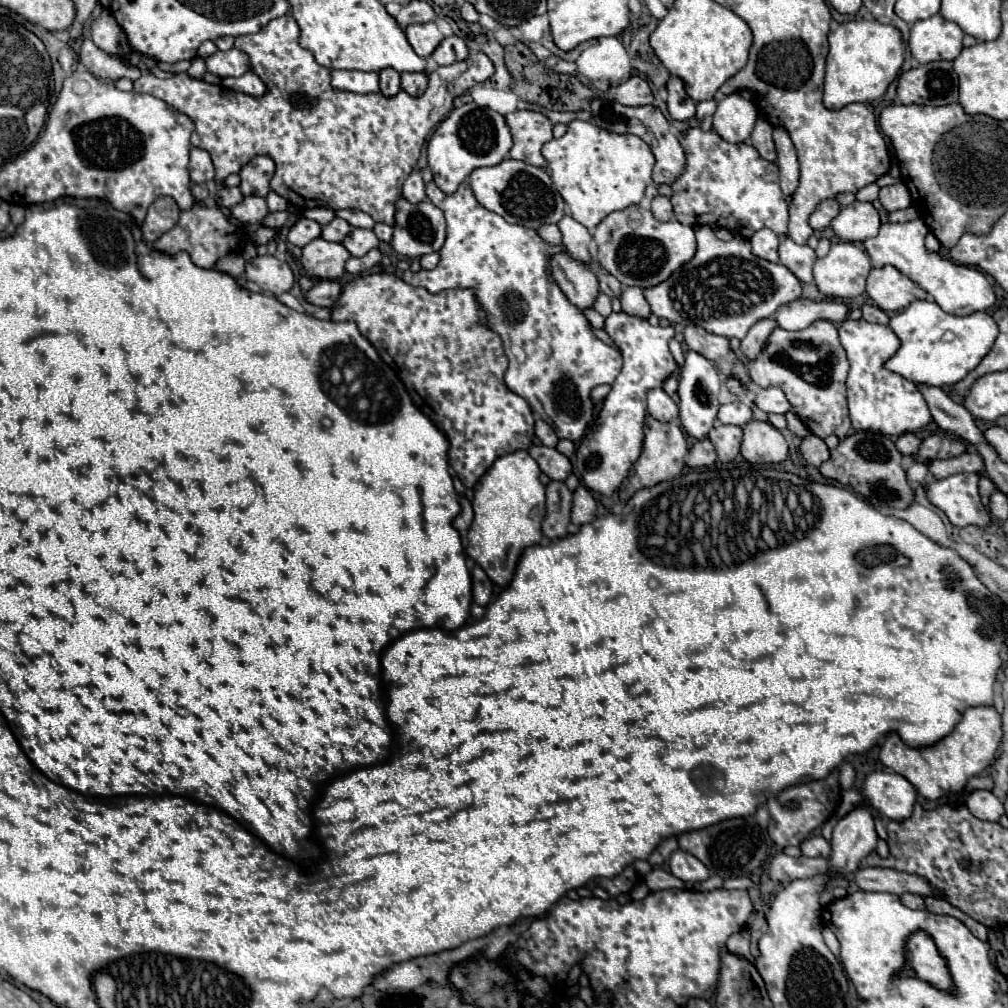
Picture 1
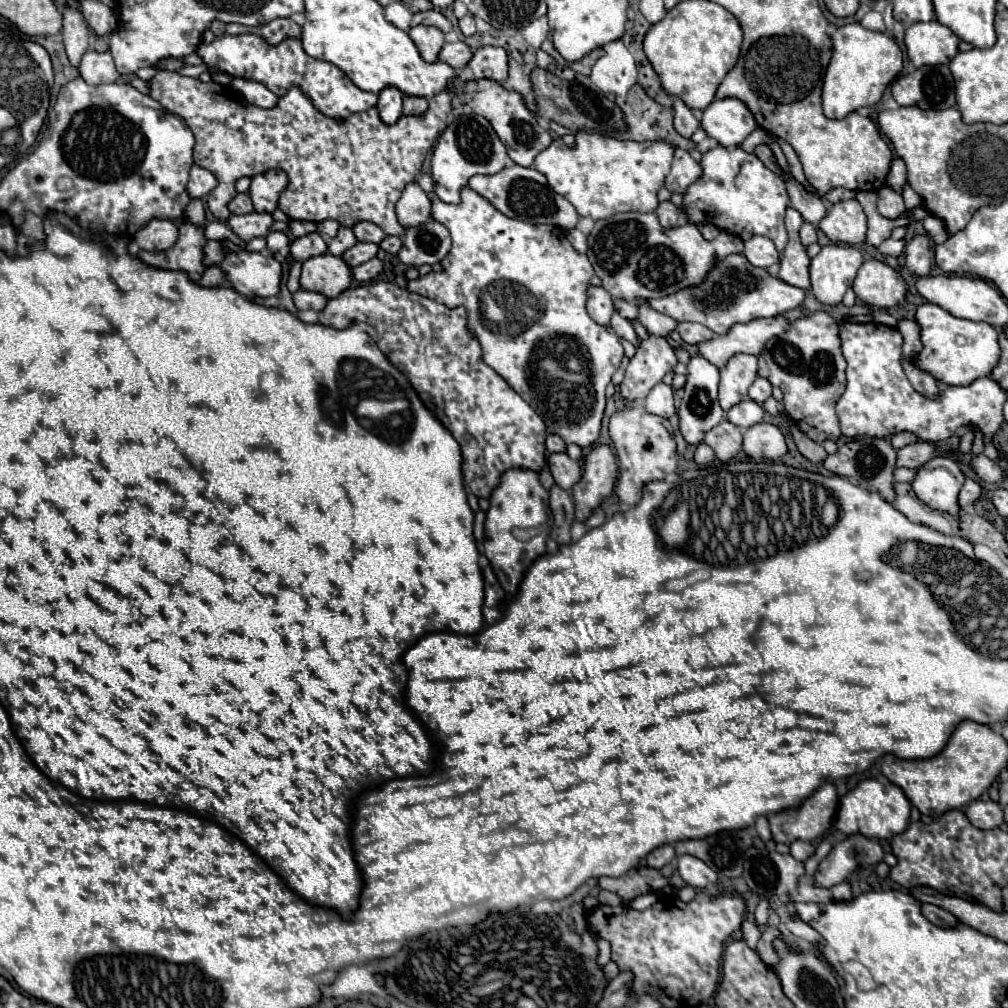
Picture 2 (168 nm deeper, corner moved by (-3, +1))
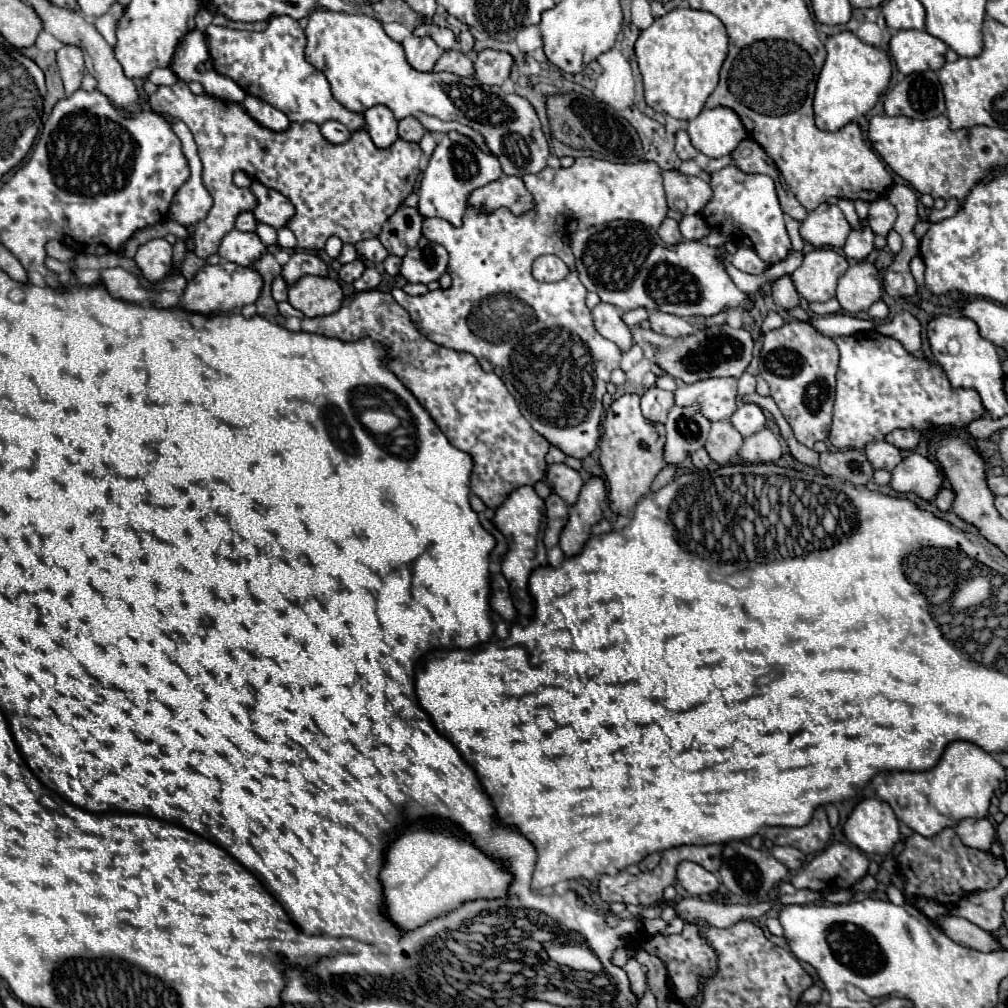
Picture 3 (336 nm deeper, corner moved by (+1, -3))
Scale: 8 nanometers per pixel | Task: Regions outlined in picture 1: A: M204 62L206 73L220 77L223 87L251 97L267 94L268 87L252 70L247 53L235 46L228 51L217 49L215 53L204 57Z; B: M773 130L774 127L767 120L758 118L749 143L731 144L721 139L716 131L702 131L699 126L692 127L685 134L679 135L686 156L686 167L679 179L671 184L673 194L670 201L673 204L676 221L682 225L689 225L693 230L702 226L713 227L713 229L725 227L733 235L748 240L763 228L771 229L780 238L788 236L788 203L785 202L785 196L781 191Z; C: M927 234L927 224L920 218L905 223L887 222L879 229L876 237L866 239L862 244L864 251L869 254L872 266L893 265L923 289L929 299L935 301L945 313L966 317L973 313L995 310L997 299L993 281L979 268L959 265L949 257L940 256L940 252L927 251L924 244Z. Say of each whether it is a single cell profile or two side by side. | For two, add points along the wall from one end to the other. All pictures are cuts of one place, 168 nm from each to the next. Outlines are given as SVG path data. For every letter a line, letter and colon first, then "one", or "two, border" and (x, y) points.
A: two, border (251, 70), (247, 70), (238, 76), (225, 76), (222, 80)
B: two, border (749, 142), (766, 160), (775, 162)
C: one

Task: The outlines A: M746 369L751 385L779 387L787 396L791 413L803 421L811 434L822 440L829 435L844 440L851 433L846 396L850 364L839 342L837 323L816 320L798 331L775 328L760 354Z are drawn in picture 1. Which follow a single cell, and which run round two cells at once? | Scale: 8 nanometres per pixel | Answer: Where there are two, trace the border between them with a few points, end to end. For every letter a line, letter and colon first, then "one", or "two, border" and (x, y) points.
A: one

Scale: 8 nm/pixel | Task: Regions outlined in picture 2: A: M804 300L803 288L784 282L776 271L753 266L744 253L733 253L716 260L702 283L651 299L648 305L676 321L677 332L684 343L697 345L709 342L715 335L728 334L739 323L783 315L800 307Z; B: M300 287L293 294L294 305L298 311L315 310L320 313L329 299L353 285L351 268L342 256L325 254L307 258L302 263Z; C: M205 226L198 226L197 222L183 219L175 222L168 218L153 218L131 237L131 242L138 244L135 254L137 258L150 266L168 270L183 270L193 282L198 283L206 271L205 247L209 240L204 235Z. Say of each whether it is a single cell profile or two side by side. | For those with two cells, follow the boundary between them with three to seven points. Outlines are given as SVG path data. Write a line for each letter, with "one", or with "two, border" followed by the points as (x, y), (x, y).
A: two, border (677, 323), (679, 321), (696, 321), (705, 325), (714, 335)
B: two, border (301, 289), (319, 291), (328, 299)
C: two, border (178, 222), (177, 237), (168, 249), (138, 249)

